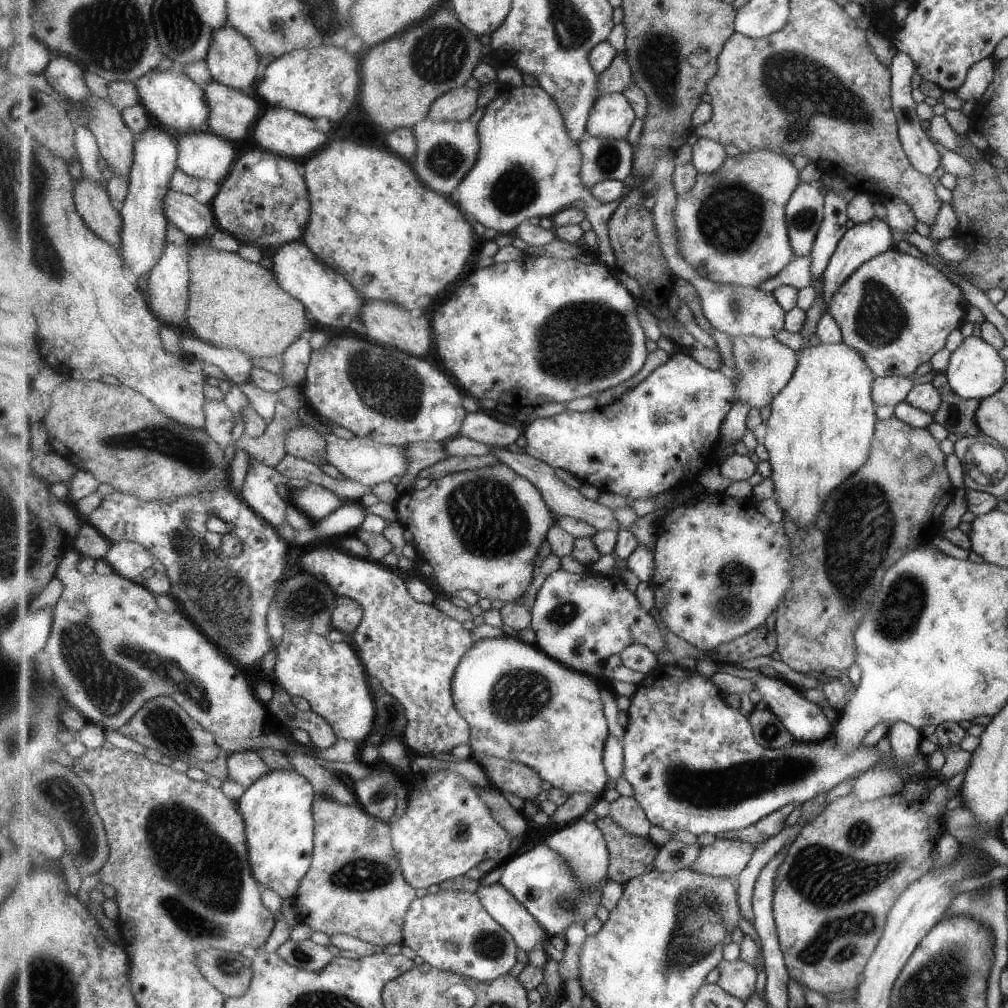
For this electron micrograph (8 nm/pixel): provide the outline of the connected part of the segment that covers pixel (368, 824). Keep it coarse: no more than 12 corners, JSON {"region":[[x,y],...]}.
{"region":[[314,800],[299,922],[403,945],[417,890],[392,822]]}

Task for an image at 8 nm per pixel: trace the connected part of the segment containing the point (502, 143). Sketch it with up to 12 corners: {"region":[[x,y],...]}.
{"region":[[504,86],[478,122],[456,204],[515,233],[579,205],[613,268],[604,203],[541,86]]}

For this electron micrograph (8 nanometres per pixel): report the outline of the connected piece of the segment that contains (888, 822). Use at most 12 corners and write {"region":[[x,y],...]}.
{"region":[[850,792],[778,868],[793,980],[855,990],[932,868],[919,802]]}

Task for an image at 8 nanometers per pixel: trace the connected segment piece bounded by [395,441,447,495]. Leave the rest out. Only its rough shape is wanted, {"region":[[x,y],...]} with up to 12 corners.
{"region":[[427,441],[406,448],[407,472],[395,486],[411,489],[423,468],[447,457],[445,442]]}

